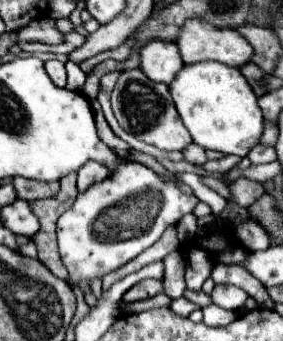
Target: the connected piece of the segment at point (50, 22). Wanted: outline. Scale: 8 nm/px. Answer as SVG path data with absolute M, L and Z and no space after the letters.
M42 17L30 23L30 27L24 27L18 31L18 43L22 41L40 41L48 45L60 45L64 41L64 35L58 31L56 21L52 17Z

